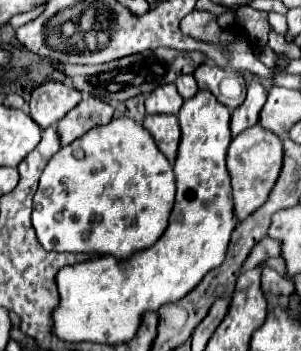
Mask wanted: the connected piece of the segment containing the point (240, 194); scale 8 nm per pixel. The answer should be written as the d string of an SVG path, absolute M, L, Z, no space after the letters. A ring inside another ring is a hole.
M255 124L233 138L227 150L227 170L233 180L233 202L235 202L235 214L239 220L245 220L251 212L255 212L255 208L261 208L265 204L279 176L281 164L283 164L281 138L265 130L261 124Z

